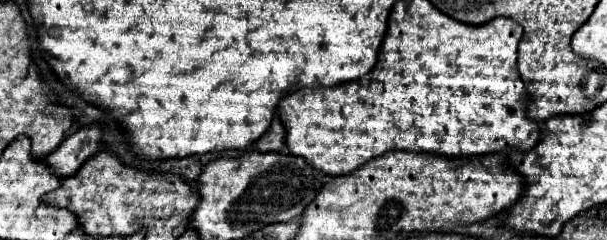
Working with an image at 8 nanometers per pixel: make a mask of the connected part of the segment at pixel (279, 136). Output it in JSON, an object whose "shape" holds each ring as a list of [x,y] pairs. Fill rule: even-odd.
{"shape":[[[275,117],[271,127],[257,139],[255,149],[263,151],[263,153],[267,153],[267,151],[283,151],[285,149],[285,127],[279,121],[279,117]]]}

